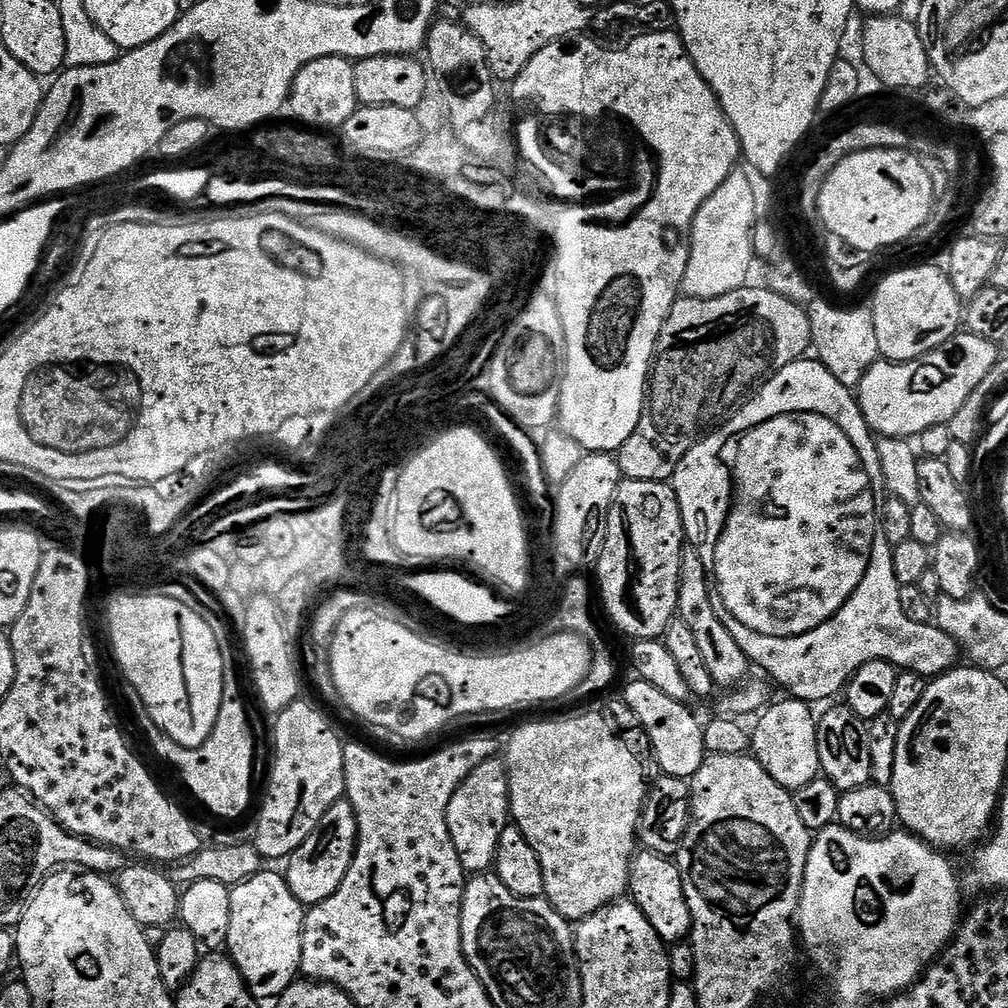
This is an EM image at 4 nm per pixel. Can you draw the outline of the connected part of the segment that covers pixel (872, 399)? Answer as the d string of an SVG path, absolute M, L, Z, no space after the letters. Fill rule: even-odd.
M964 330L934 351L918 357L917 360L896 363L883 358L878 359L866 370L865 376L854 392L864 421L877 437L903 438L919 438L930 426L947 424L995 366L998 359L996 348L997 345L993 341L978 338L974 333Z

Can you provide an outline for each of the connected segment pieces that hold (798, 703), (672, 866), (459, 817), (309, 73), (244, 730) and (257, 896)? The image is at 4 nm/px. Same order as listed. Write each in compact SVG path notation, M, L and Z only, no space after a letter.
M783 698L775 704L769 703L759 713L760 721L756 729L751 729L752 738L751 755L756 761L778 782L778 786L788 789L794 793L806 782L814 782L821 775L821 768L818 756L818 734L817 717L812 717L812 712L807 703L795 698Z
M640 850L632 858L632 869L628 879L628 892L633 904L637 904L646 914L650 926L660 935L665 945L672 946L684 942L692 934L692 915L688 900L682 890L682 874L675 859L668 860L656 850Z
M493 758L482 762L482 766L478 766L470 778L460 783L454 798L450 798L446 822L454 850L458 852L458 862L464 867L465 873L489 871L496 863L498 838L502 838L502 830L510 827L508 770L503 759Z
M327 56L318 58L302 70L292 83L292 93L288 95L287 107L297 116L301 125L312 130L343 129L346 118L354 114L358 107L354 90L354 64L344 56Z
M231 674L224 677L224 700L209 737L197 748L178 748L160 738L156 752L172 768L180 771L184 784L213 812L224 820L236 820L252 804L252 763L256 760L256 740L248 721L248 708L240 701L240 684Z
M262 870L229 891L227 955L239 970L248 993L257 1001L275 1001L297 979L305 915L305 905L294 898L281 873L279 876L276 872Z

